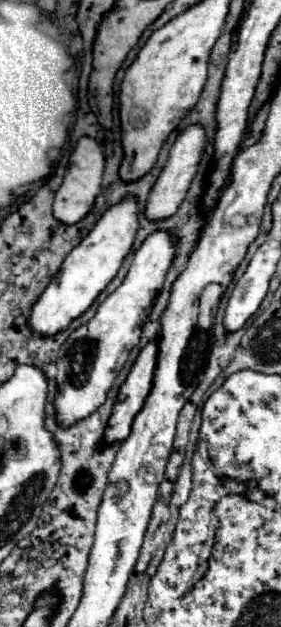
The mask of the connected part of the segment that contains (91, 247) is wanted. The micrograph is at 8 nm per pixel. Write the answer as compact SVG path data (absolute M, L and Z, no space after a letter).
M123 199L119 205L113 205L103 213L91 233L65 257L59 273L51 279L45 291L39 295L37 303L31 309L27 325L41 337L53 337L67 325L83 315L99 293L113 281L125 255L131 251L133 239L137 233L137 203L133 199Z

